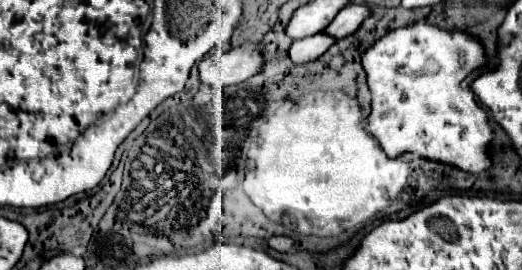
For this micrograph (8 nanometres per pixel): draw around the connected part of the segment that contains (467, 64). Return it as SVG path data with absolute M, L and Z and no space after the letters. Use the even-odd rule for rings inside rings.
M415 22L411 26L391 30L383 38L375 40L373 46L361 56L361 66L367 74L367 84L371 90L371 114L367 116L367 126L379 140L385 154L391 158L411 154L471 172L475 176L487 172L493 166L489 154L493 128L489 124L489 114L475 102L475 94L469 90L471 74L487 66L487 62L489 58L477 36L461 30L445 30L429 22Z

